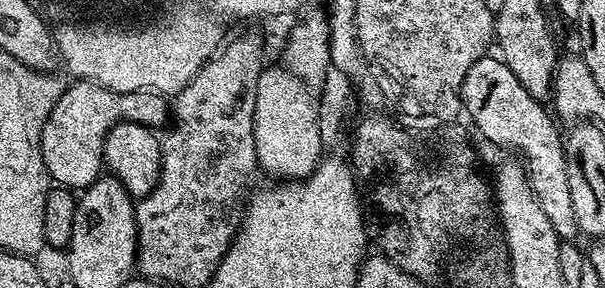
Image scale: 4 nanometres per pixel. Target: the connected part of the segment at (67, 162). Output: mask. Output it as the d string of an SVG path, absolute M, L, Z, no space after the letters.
M74 80L71 83L71 86L67 85L63 89L60 100L56 100L44 124L40 152L44 156L44 168L50 174L51 183L71 192L81 192L88 189L103 173L102 148L106 142L106 133L117 122L135 122L151 128L165 127L171 121L172 106L167 95L152 90L121 94L97 82Z

